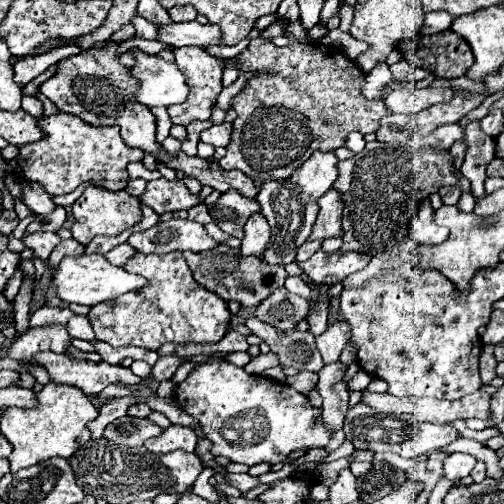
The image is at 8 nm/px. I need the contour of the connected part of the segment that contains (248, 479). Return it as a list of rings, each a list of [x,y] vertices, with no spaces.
[[[226,474],[226,482],[234,488],[238,488],[240,492],[248,492],[254,486],[258,486],[258,478],[250,476],[250,474]]]

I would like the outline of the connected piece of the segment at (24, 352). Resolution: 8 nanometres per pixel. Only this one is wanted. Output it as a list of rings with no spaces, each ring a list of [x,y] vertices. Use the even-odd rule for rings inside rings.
[[[50,324],[50,326],[38,326],[28,328],[24,334],[20,334],[8,348],[8,356],[14,360],[24,360],[24,356],[34,356],[36,352],[56,352],[64,354],[64,350],[70,346],[70,336],[62,324]]]

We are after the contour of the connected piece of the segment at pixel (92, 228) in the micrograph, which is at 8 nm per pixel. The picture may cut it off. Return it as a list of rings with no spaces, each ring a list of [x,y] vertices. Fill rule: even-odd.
[[[88,186],[82,192],[82,196],[72,204],[72,214],[74,214],[76,222],[70,230],[72,230],[72,236],[80,244],[88,244],[98,234],[106,234],[106,236],[120,234],[120,232],[132,228],[134,224],[138,224],[140,218],[142,218],[138,198],[130,196],[126,190],[112,192],[112,190],[106,190],[106,188],[100,188],[100,186]]]

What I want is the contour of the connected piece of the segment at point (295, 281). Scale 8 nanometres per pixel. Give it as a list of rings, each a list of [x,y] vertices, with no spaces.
[[[288,276],[286,282],[284,282],[284,288],[292,294],[298,294],[298,296],[304,296],[304,298],[310,298],[310,286],[302,280],[302,278],[296,278],[296,276]]]

